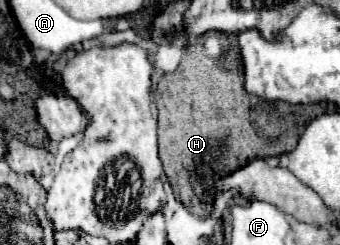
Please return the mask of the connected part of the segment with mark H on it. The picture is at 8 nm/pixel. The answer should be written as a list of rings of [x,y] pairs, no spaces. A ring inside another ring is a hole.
[[[219,34],[219,38],[223,52],[217,58],[209,58],[203,52],[203,46],[189,44],[179,68],[165,74],[155,92],[159,110],[159,156],[163,160],[165,174],[175,194],[179,190],[179,194],[193,198],[187,209],[202,220],[213,210],[216,194],[209,190],[217,180],[237,172],[253,158],[277,156],[281,152],[281,146],[267,138],[259,138],[251,126],[251,96],[243,88],[243,62],[237,36]],[[181,168],[187,172],[187,180],[173,182],[173,176],[183,178]],[[189,188],[193,194],[189,194]]]

